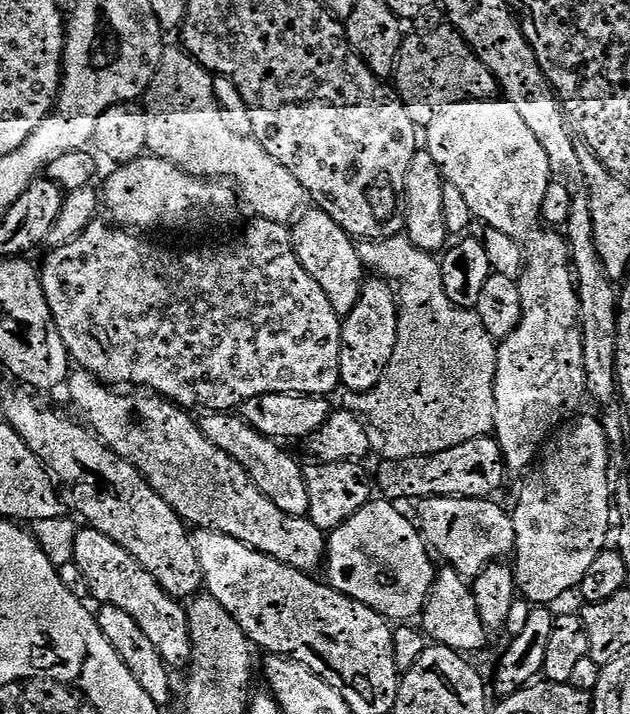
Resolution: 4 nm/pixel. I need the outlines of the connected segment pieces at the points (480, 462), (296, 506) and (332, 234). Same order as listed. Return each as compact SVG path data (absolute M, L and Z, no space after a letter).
M485 438L475 446L463 450L442 452L439 456L422 456L415 462L392 462L380 476L380 488L385 501L435 500L437 496L448 496L451 500L487 500L504 484L506 465L500 446L495 439Z
M218 414L215 415L211 420L212 422L212 432L210 428L210 436L211 439L217 444L222 451L226 453L227 456L231 456L233 460L236 460L240 464L244 465L244 469L248 472L248 477L252 479L252 484L257 488L260 493L265 496L270 502L274 502L274 506L278 506L278 510L282 510L282 514L286 514L287 516L295 516L297 518L304 518L308 516L308 511L310 510L310 494L308 493L308 483L304 480L304 472L302 471L302 467L300 468L300 464L298 461L295 460L294 457L291 456L288 452L283 452L281 445L277 443L275 440L268 440L265 436L258 434L257 432L252 429L251 423L245 422L244 424L240 420L232 420L236 418L229 418L227 415Z
M312 210L299 217L291 229L292 245L302 266L322 286L326 298L330 298L330 306L342 318L351 315L360 301L360 292L364 289L366 269L362 258L358 258L357 241L342 230L326 213Z

